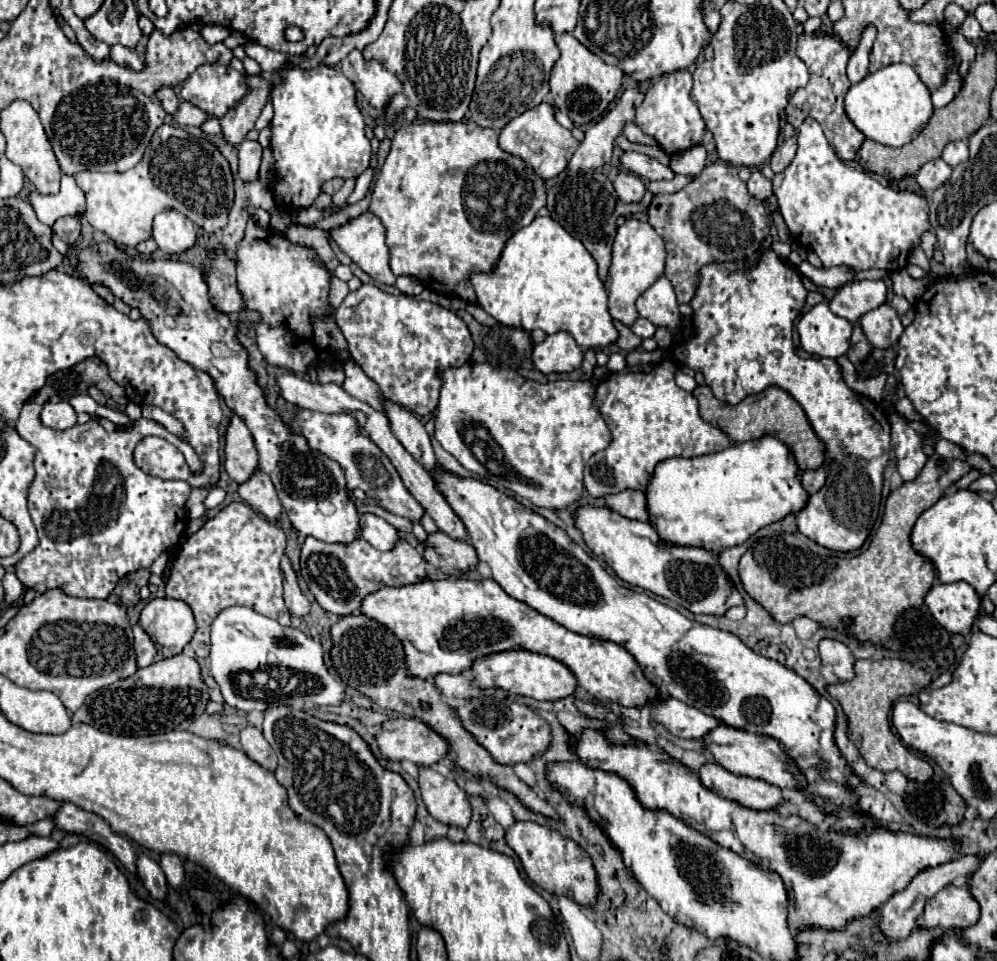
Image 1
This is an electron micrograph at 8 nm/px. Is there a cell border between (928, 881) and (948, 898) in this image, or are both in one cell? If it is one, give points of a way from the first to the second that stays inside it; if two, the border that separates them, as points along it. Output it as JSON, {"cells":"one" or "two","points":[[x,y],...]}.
{"cells":"two","points":[[915,927],[918,918],[924,913],[928,900],[936,896],[946,886],[956,883]]}

